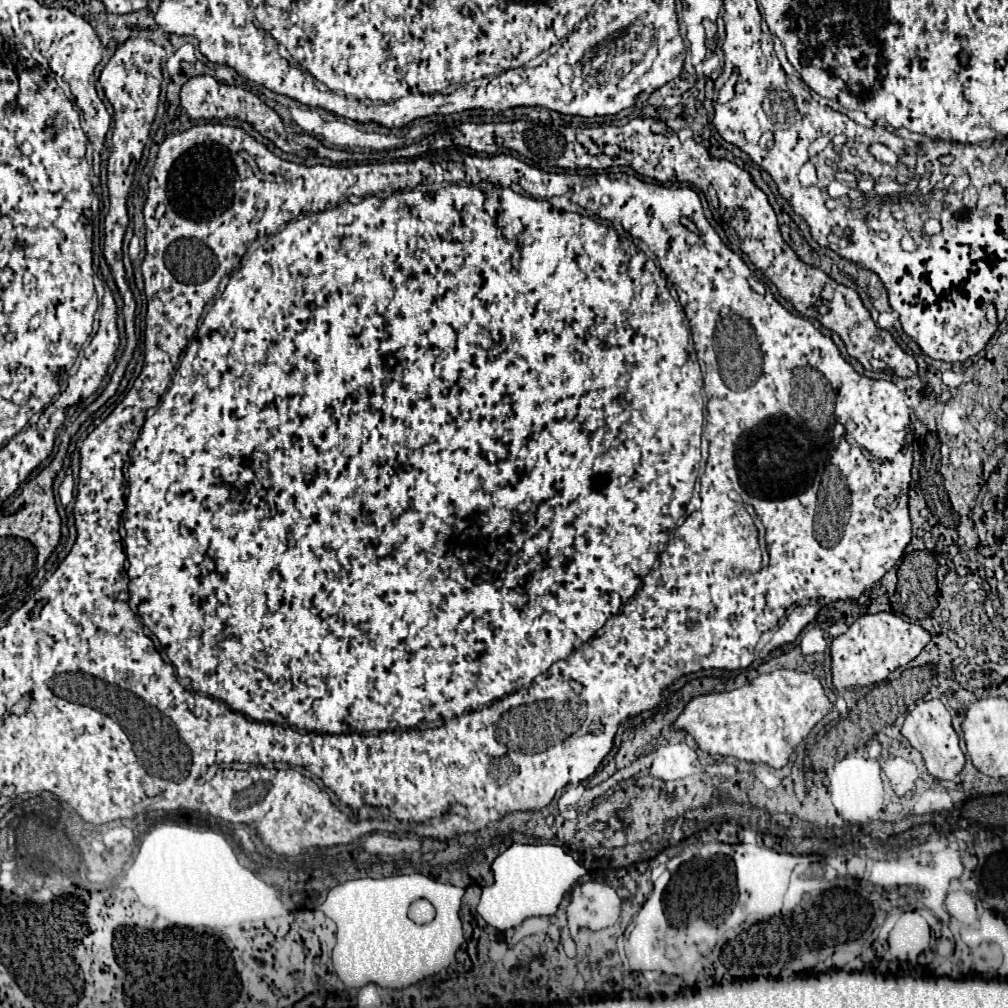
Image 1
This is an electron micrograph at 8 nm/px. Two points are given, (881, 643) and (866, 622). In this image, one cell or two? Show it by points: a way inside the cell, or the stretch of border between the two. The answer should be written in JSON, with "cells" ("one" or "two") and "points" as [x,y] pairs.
{"cells":"one","points":[[870,633]]}

